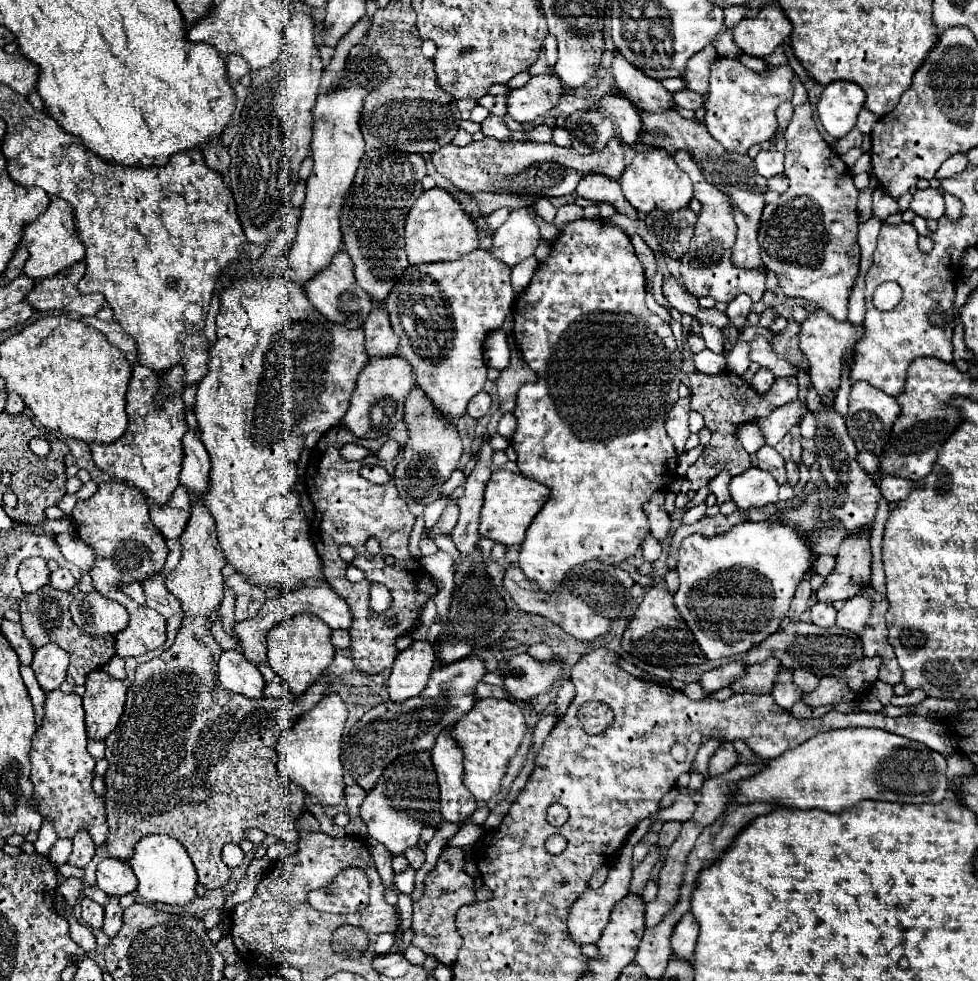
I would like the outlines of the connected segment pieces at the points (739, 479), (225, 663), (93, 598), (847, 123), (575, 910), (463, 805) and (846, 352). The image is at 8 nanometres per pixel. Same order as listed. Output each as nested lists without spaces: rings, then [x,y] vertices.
[[[750,467],[744,473],[732,477],[730,495],[740,509],[762,507],[778,501],[778,483],[770,471]]]
[[[236,649],[224,651],[220,655],[218,677],[220,685],[232,693],[242,693],[252,699],[262,697],[264,679],[260,671],[250,661],[246,661],[246,657]]]
[[[98,591],[78,593],[70,605],[74,623],[88,635],[116,635],[128,627],[128,613],[118,601],[102,597]]]
[[[852,81],[828,83],[816,105],[824,129],[836,139],[844,137],[856,125],[856,117],[864,107],[864,99],[864,91]]]
[[[644,819],[638,823],[638,827],[632,831],[632,835],[626,839],[626,845],[622,847],[622,853],[618,857],[618,861],[612,865],[610,873],[608,873],[608,879],[606,883],[598,889],[598,891],[592,891],[588,889],[586,893],[582,893],[582,897],[572,905],[572,911],[570,911],[570,917],[568,917],[568,931],[572,935],[572,939],[580,945],[588,945],[588,943],[596,943],[604,931],[604,927],[608,925],[608,915],[612,911],[612,907],[630,891],[630,879],[632,879],[632,849],[634,845],[648,833],[652,825],[652,819]]]
[[[452,727],[442,729],[442,733],[436,737],[434,747],[430,749],[430,759],[438,775],[442,817],[450,823],[462,823],[476,811],[476,799],[462,783],[464,753],[456,743],[456,739],[450,735],[450,729]]]
[[[822,309],[810,313],[810,317],[802,323],[800,329],[800,349],[810,359],[808,371],[814,389],[820,393],[820,397],[832,399],[836,397],[840,389],[840,375],[842,369],[850,369],[854,363],[854,349],[860,337],[864,335],[864,325],[852,325],[852,323],[838,323],[834,317],[822,313]]]

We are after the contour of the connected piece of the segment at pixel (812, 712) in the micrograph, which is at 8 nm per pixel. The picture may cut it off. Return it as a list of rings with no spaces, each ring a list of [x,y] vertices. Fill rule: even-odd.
[[[802,699],[790,709],[790,713],[794,717],[822,717],[828,711],[832,711],[832,707],[810,707],[810,705],[802,703]]]

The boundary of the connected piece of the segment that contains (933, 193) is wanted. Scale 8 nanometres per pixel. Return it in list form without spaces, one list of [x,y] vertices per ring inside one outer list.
[[[918,189],[912,199],[912,211],[924,219],[940,219],[944,215],[944,197],[938,189]]]

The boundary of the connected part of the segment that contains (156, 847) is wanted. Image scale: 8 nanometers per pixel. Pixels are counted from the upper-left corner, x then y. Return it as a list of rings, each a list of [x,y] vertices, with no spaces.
[[[146,835],[136,845],[136,853],[130,859],[130,867],[138,879],[138,895],[148,903],[166,903],[184,907],[192,903],[196,895],[196,867],[188,851],[168,835]]]

